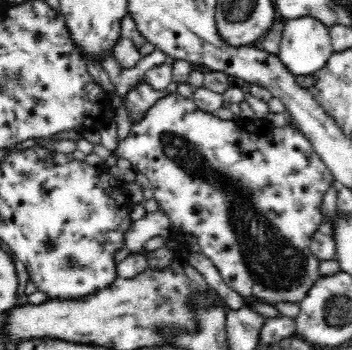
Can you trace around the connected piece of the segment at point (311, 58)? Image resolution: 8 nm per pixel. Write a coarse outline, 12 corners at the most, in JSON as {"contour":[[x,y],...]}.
{"contour":[[287,20],[276,56],[291,75],[320,70],[330,29]]}

